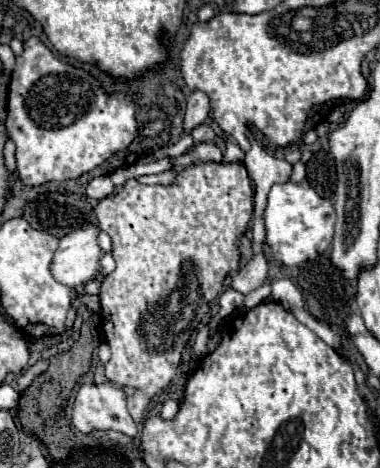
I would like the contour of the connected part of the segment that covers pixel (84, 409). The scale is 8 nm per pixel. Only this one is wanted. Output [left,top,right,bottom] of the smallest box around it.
[72,382,138,436]

